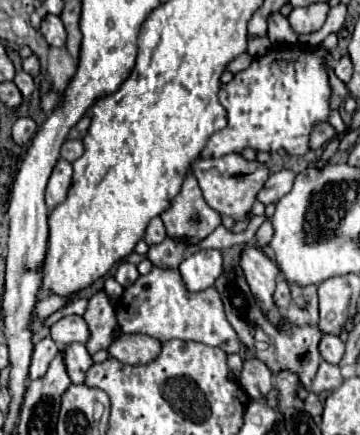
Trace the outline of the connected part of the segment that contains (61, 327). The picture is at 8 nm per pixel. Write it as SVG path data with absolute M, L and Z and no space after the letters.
M67 315L63 319L59 319L53 327L51 327L51 333L49 337L59 345L59 347L65 347L69 343L85 343L87 337L89 337L89 329L87 329L87 323L83 321L83 317L79 315Z

